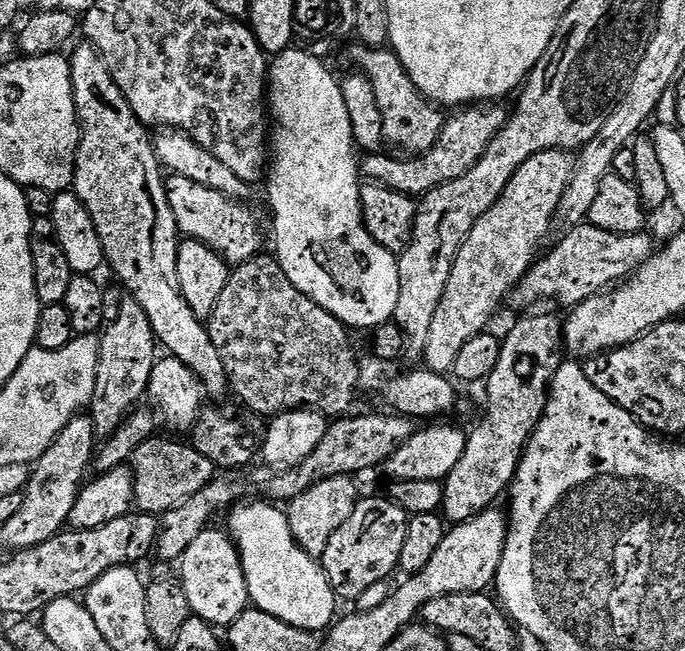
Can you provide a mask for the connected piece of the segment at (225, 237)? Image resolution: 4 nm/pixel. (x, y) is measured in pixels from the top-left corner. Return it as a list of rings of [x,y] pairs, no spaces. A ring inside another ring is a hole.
[[[169,175],[164,189],[170,210],[174,210],[176,231],[181,237],[210,246],[210,250],[214,250],[230,266],[245,264],[247,260],[261,255],[260,224],[247,203],[231,200],[226,194],[218,194],[218,190],[210,190],[181,176]]]

